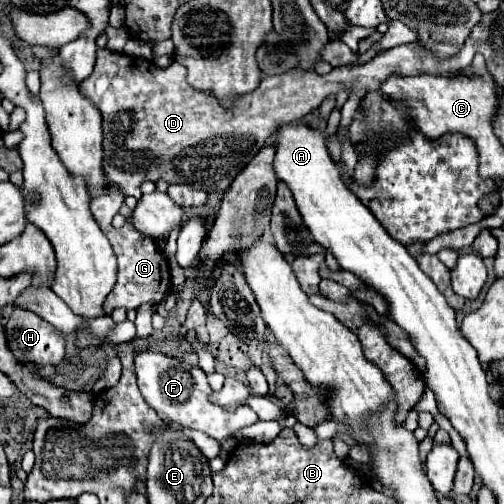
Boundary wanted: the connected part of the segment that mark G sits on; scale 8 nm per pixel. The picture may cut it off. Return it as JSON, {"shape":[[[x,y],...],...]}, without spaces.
{"shape":[[[111,190],[111,194],[99,196],[99,200],[101,202],[91,202],[91,212],[93,212],[99,228],[103,230],[103,234],[109,238],[109,242],[115,250],[117,262],[119,262],[119,274],[117,274],[119,278],[117,278],[115,288],[105,298],[105,304],[103,304],[105,312],[109,314],[113,308],[119,308],[119,306],[131,310],[131,308],[139,308],[145,302],[161,302],[167,296],[167,290],[171,286],[169,264],[167,264],[167,258],[165,258],[163,250],[149,236],[141,236],[141,232],[137,232],[133,228],[133,224],[125,224],[119,230],[113,228],[111,220],[125,200],[119,190]]]}

